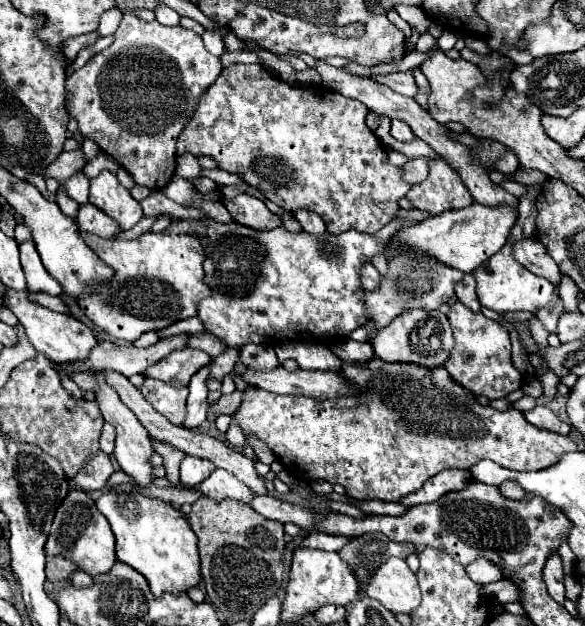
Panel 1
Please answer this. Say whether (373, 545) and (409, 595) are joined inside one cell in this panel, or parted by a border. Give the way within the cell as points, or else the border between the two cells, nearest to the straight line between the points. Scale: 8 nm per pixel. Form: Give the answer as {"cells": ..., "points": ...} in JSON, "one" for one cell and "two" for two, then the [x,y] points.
{"cells":"two","points":[[363,593],[366,583],[368,582],[369,576],[374,572],[374,569],[377,569],[382,563],[384,563],[385,558],[399,557],[405,559]]}

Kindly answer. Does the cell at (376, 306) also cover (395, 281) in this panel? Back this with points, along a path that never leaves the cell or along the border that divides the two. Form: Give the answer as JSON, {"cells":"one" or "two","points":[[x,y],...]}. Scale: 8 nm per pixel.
{"cells":"one","points":[[386,296]]}

